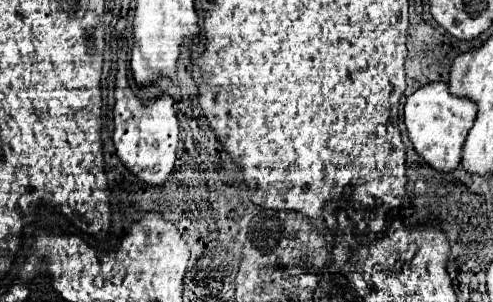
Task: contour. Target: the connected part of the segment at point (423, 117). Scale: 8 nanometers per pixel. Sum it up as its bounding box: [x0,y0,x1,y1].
[404,83,476,171]

